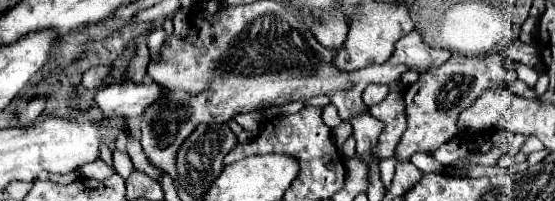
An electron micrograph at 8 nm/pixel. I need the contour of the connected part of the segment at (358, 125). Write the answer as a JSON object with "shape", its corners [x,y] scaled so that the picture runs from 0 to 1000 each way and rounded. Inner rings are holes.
{"shape":[[[663,542],[656,562],[649,562],[649,582],[634,582],[631,622],[638,642],[641,771],[663,791],[667,741],[677,721],[681,672],[688,662],[692,622],[685,622],[685,602],[677,602],[677,582],[670,582],[670,562],[663,562]]]}

